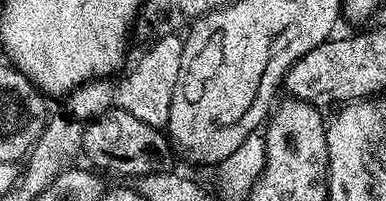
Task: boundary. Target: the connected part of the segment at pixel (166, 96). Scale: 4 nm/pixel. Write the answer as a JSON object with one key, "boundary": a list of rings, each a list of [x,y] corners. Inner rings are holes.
{"boundary":[[[161,35],[144,52],[144,57],[132,68],[132,73],[118,86],[118,108],[132,114],[140,122],[157,129],[167,129],[170,106],[174,102],[174,90],[182,70],[184,42],[179,35]]]}

